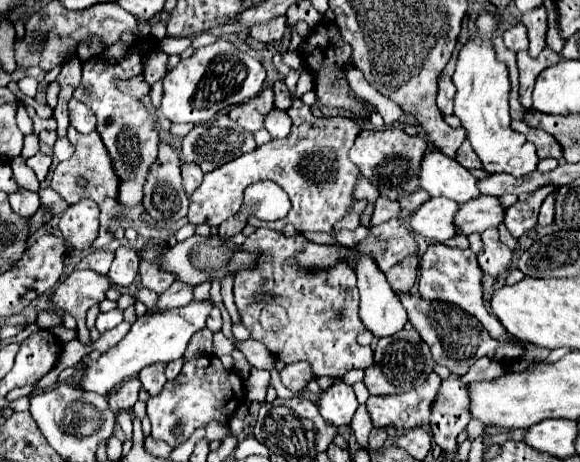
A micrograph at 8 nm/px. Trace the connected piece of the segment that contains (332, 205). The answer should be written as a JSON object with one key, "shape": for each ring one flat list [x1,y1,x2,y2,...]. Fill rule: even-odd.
{"shape":[[292,70,285,79,291,94,291,107,287,109,287,115,293,119,293,127,289,137,281,141,269,141,261,147,257,147,251,153,245,153,237,157,231,163,225,163,211,173,205,175,201,187,189,197,189,223,201,225,207,223,209,227,219,227,223,221,239,213,239,207,243,203,243,191,247,185,263,179,275,181,291,199,291,211,285,219,279,219,275,223,259,221,255,217,249,217,247,223,253,227,269,227,277,233,283,233,285,225,293,225,297,233,307,231,323,231,331,233,333,225,341,221,351,205,357,201,353,191,357,187,357,179,361,177,361,171,357,165,349,161,349,149,353,147,353,141,357,133,361,131,357,119,353,117,315,117,309,107,294,96,297,80,300,72]]}

